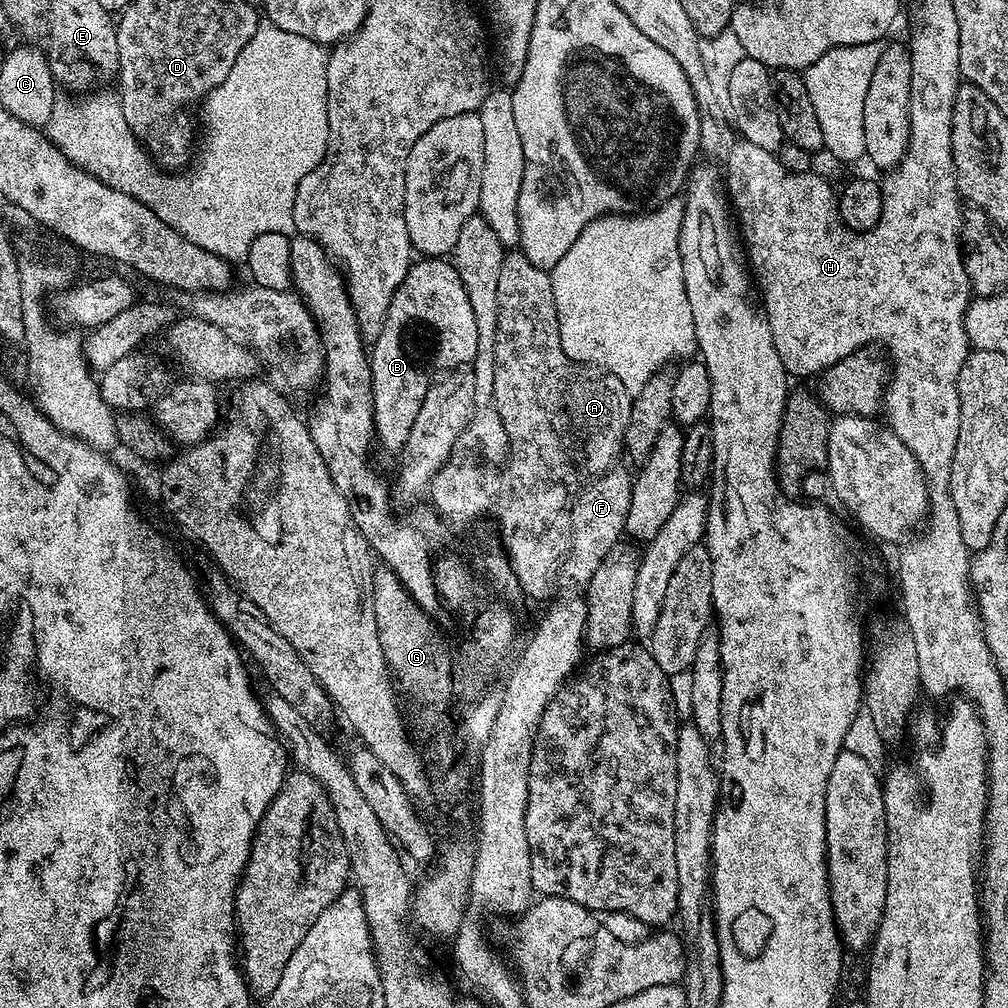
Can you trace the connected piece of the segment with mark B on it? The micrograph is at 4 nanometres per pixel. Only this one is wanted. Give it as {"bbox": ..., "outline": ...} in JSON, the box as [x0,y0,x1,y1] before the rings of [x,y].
{"bbox":[368,258,478,453],"outline":[[[444,258],[417,259],[408,269],[406,278],[402,278],[390,302],[390,310],[386,310],[386,322],[382,322],[378,338],[370,344],[368,365],[372,371],[374,436],[379,447],[381,444],[388,452],[401,453],[426,392],[438,374],[471,365],[476,359],[477,350],[478,326],[474,322],[474,310],[470,310],[470,298],[466,298],[466,286],[462,286],[462,278],[458,278],[456,265]]]}

